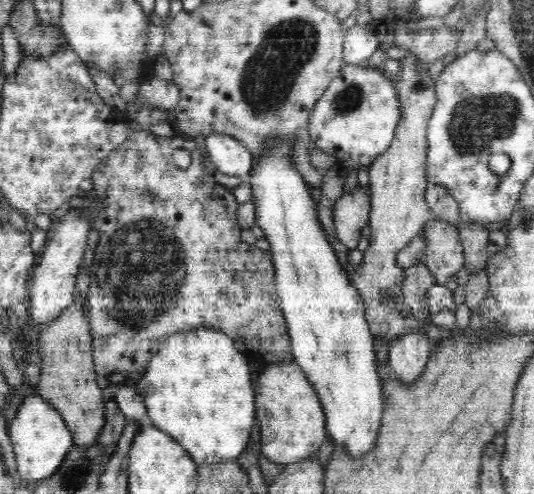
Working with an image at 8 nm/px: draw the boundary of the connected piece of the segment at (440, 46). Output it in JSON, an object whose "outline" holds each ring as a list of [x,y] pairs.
{"outline":[[[444,24],[437,28],[427,29],[415,38],[418,45],[415,45],[414,52],[419,58],[423,58],[423,61],[433,63],[457,48],[459,35],[455,27],[450,28]]]}

